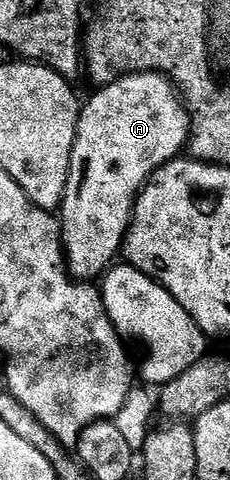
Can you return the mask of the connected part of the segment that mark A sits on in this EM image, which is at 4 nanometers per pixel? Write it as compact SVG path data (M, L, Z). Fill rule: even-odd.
M127 74L124 78L118 78L117 81L113 82L108 86L103 86L101 88L95 89L93 91L95 94L91 96L90 99L85 99L84 105L81 107L78 116L78 131L76 132L76 140L74 141L74 147L72 148L72 160L70 161L70 167L68 168L68 184L66 185L66 191L62 197L62 205L60 207L60 229L62 231L62 253L66 255L66 269L70 271L71 275L78 280L98 280L105 275L106 271L110 269L112 263L115 261L114 258L119 257L120 251L123 249L124 243L126 241L126 232L130 229L130 220L134 217L134 204L138 201L138 195L142 193L143 186L150 181L150 177L159 170L161 166L165 166L167 162L173 162L175 158L179 157L187 149L188 139L190 137L190 115L178 93L174 89L174 83L166 77L165 74Z

